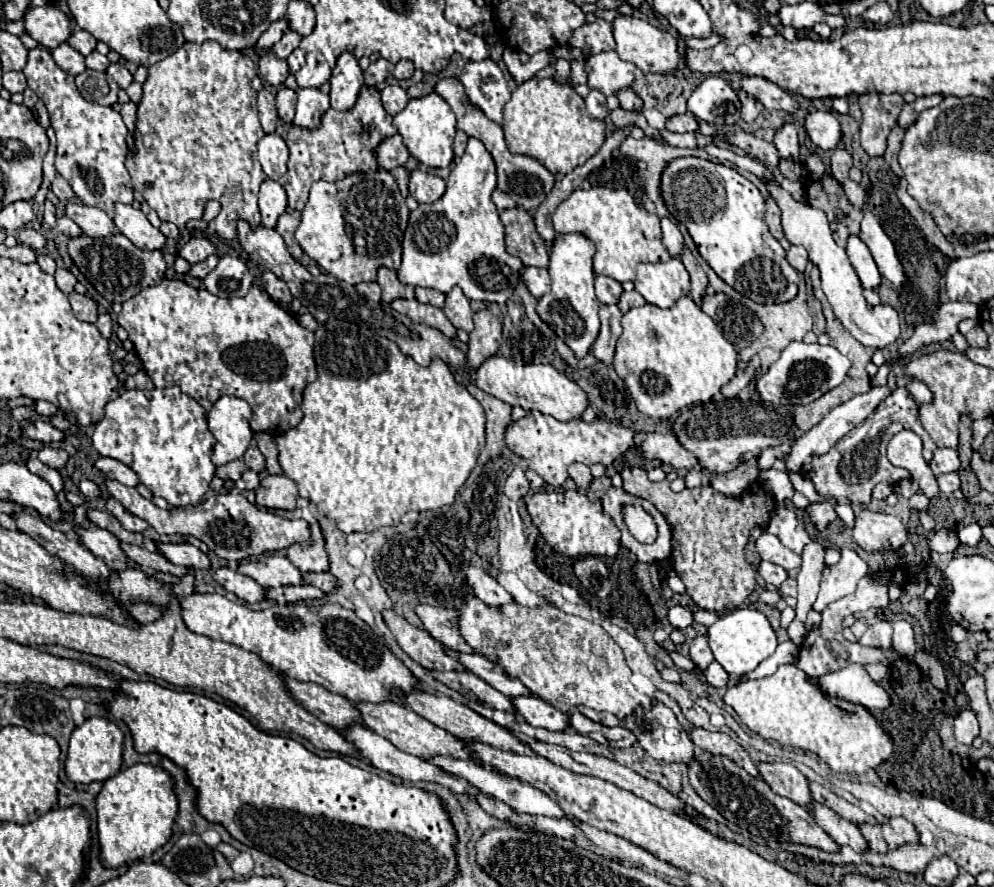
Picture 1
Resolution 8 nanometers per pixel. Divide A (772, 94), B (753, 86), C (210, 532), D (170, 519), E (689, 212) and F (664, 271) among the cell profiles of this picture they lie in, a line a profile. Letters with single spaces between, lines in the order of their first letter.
A B
C D
E
F

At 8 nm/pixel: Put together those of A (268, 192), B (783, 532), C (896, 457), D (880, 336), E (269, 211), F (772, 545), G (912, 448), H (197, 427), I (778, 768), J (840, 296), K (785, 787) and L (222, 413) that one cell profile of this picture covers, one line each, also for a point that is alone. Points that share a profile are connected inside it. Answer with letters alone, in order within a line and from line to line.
A E
B
C G
D J
F
H
I K
L

